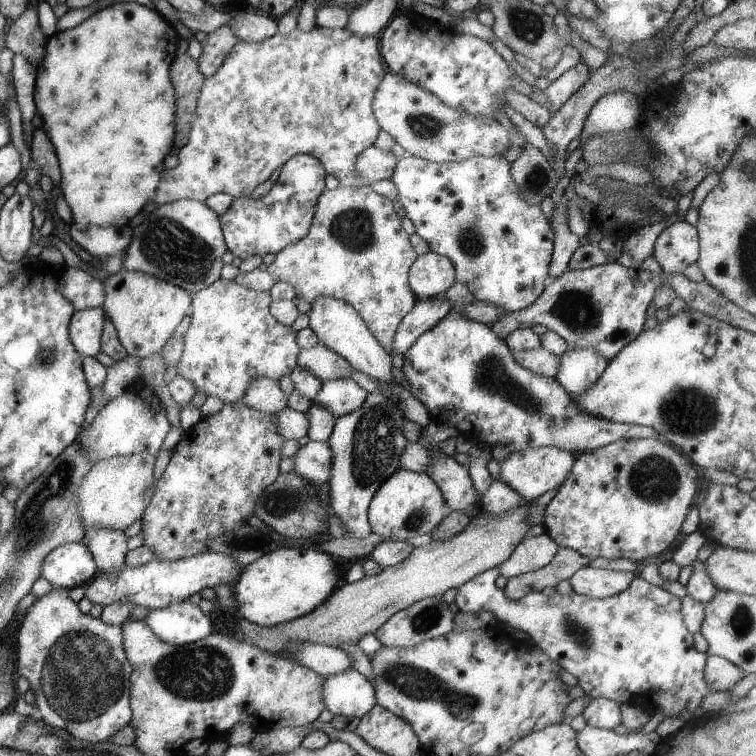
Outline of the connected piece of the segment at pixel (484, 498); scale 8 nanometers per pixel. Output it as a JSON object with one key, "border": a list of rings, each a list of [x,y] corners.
{"border":[[[493,480],[479,497],[478,506],[483,512],[501,514],[517,508],[522,500],[525,499],[510,486],[499,480]]]}

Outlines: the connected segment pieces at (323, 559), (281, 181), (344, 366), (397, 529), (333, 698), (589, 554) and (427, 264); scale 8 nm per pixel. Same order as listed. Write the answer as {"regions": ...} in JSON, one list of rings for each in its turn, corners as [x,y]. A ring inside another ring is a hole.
{"regions":[[[[283,546],[246,564],[233,586],[238,616],[259,626],[272,627],[311,612],[342,583],[343,571],[337,570],[335,561],[332,555],[317,548],[300,549]]],[[[294,154],[282,165],[274,184],[261,198],[251,201],[249,196],[232,197],[231,204],[218,216],[223,238],[233,257],[240,260],[267,253],[277,254],[286,246],[294,245],[307,234],[312,223],[317,199],[324,193],[324,166],[312,154]]],[[[321,343],[308,349],[300,349],[296,364],[314,374],[321,382],[346,379],[352,368],[346,360]]],[[[407,468],[395,469],[387,475],[370,500],[367,509],[370,532],[383,539],[398,541],[406,541],[426,532],[431,533],[443,518],[443,505],[443,495],[427,473],[418,473]]],[[[355,669],[324,678],[322,684],[324,708],[332,714],[361,718],[375,705],[374,688]]],[[[619,438],[576,455],[569,475],[544,508],[542,526],[559,548],[581,554],[587,560],[602,557],[640,561],[657,557],[681,537],[681,526],[698,492],[697,482],[694,465],[670,443],[653,438]]],[[[428,251],[417,255],[408,270],[408,285],[418,299],[428,299],[443,293],[456,282],[451,261]]]]}

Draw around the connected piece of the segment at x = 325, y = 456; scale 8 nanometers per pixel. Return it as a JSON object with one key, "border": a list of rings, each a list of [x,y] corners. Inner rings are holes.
{"border":[[[308,441],[301,445],[292,457],[292,470],[301,478],[319,488],[328,482],[332,456],[327,441]]]}

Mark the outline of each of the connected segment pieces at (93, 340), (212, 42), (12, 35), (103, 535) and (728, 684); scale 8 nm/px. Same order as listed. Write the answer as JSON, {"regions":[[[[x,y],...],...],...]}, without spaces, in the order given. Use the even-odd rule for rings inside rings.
{"regions":[[[[102,307],[74,311],[68,322],[71,344],[81,356],[94,356],[100,350],[100,336],[105,314]]],[[[227,25],[218,26],[207,35],[207,41],[201,45],[201,56],[196,58],[199,72],[210,77],[223,62],[227,53],[237,44],[238,38]]],[[[28,6],[21,13],[19,18],[16,18],[9,28],[7,28],[7,34],[4,35],[4,47],[11,52],[22,54],[31,64],[36,68],[39,61],[42,59],[44,53],[44,44],[46,43],[46,36],[41,33],[39,26],[37,25],[37,11],[30,10]]],[[[87,529],[83,535],[83,543],[92,554],[96,564],[96,574],[116,574],[125,565],[127,552],[125,534],[117,529]]],[[[714,655],[705,656],[704,676],[714,692],[729,690],[744,677],[737,666]]]]}

